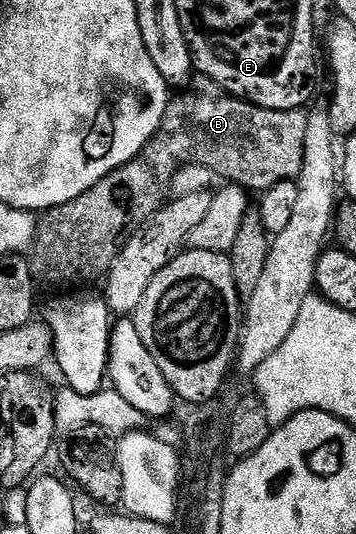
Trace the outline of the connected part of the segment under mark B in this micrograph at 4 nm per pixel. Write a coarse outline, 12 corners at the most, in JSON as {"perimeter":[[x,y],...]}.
{"perimeter":[[194,75],[138,156],[38,219],[38,285],[100,281],[183,166],[296,180],[308,111]]}

